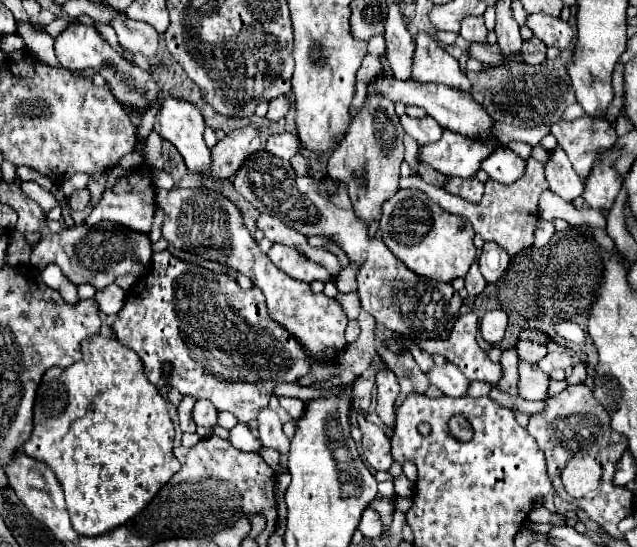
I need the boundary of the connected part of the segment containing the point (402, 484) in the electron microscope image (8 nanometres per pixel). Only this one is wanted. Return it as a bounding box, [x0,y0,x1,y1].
[389,462,415,498]

